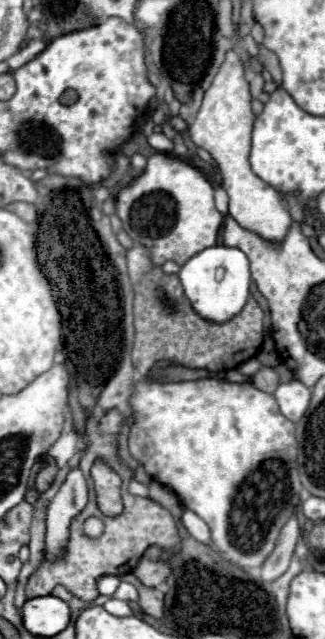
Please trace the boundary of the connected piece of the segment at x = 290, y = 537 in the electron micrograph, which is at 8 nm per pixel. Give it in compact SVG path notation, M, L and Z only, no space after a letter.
M294 515L290 519L290 523L286 523L286 527L282 527L282 535L278 537L276 549L270 553L270 559L266 559L266 563L262 565L262 579L274 581L288 569L298 537L300 537L300 525Z

